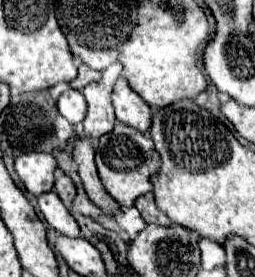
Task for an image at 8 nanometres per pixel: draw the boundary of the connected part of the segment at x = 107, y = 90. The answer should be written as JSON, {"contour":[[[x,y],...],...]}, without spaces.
{"contour":[[[113,63],[103,71],[101,81],[89,83],[83,89],[83,95],[89,103],[89,111],[87,111],[87,117],[83,121],[85,137],[99,139],[99,137],[113,131],[115,113],[113,113],[113,105],[111,105],[111,91],[113,91],[113,85],[115,85],[119,75],[121,75],[121,65]]]}

